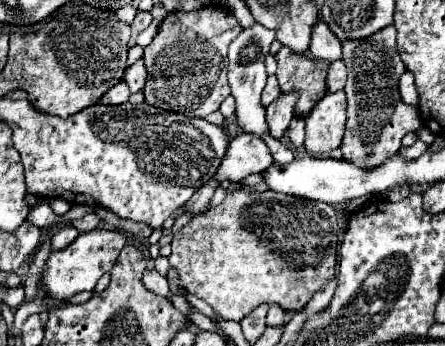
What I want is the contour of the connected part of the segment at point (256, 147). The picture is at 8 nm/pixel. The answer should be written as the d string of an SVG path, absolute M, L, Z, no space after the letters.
M243 132L231 140L227 156L215 174L215 180L229 180L233 184L239 184L249 174L259 174L271 164L273 158L267 144L255 134Z

